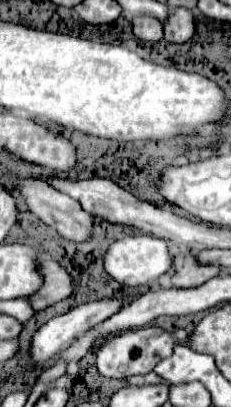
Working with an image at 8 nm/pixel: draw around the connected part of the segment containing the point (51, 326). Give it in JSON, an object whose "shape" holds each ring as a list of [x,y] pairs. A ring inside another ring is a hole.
{"shape":[[[103,299],[93,303],[83,303],[73,307],[65,315],[57,315],[49,319],[45,325],[41,325],[33,339],[31,339],[31,359],[33,367],[41,369],[45,361],[49,361],[53,355],[57,355],[65,345],[69,345],[75,337],[89,331],[91,327],[99,325],[117,309],[121,309],[127,301],[121,299]]]}

